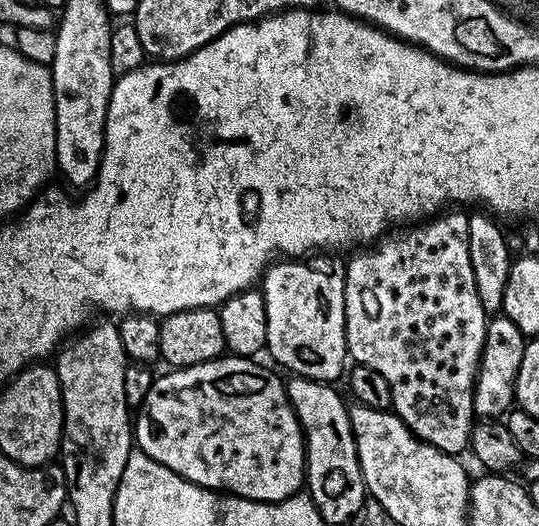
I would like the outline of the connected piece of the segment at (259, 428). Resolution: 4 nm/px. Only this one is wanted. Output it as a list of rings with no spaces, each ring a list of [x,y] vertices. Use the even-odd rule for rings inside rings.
[[[225,354],[219,360],[202,362],[198,366],[190,366],[189,368],[174,368],[165,371],[165,376],[157,375],[146,394],[144,403],[140,405],[134,416],[135,447],[150,458],[154,458],[154,462],[162,462],[162,466],[174,470],[174,474],[178,474],[203,488],[210,488],[214,492],[231,493],[233,496],[241,496],[247,500],[266,500],[269,502],[285,500],[288,496],[297,495],[305,487],[304,435],[301,432],[299,420],[295,416],[295,410],[288,400],[285,381],[283,379],[280,381],[270,369],[263,368],[262,365],[256,363],[260,362],[247,356]]]

